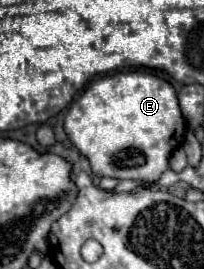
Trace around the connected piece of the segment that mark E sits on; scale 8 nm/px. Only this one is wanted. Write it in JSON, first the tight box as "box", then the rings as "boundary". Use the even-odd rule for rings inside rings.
{"box":[64,72,186,180],"boundary":[[[114,72],[96,78],[82,92],[64,118],[64,130],[76,148],[90,160],[96,174],[114,176],[120,180],[158,180],[160,174],[168,170],[170,154],[184,142],[186,120],[180,112],[176,90],[168,80],[162,80],[150,72]]]}

